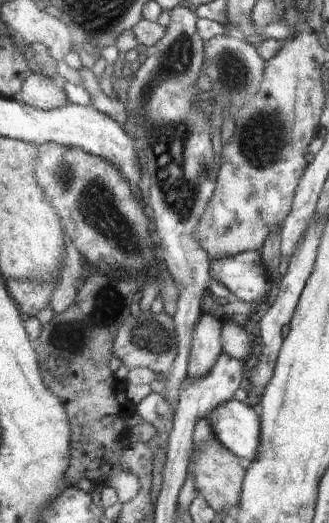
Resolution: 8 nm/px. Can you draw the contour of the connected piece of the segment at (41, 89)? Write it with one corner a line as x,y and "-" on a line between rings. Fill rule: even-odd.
30,72
22,84
22,95
19,98
25,104
43,110
61,108
68,103
64,90
54,78
35,72

